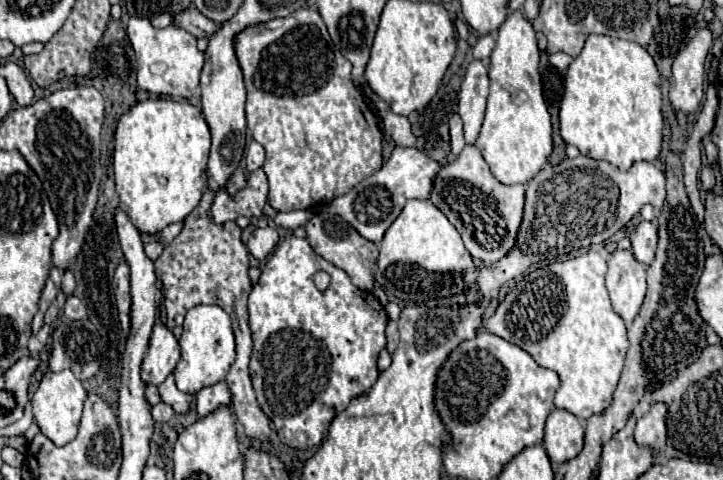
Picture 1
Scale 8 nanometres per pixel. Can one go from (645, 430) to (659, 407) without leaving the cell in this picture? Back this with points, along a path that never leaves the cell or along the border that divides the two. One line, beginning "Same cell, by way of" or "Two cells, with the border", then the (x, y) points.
Same cell, by way of (653, 418)

